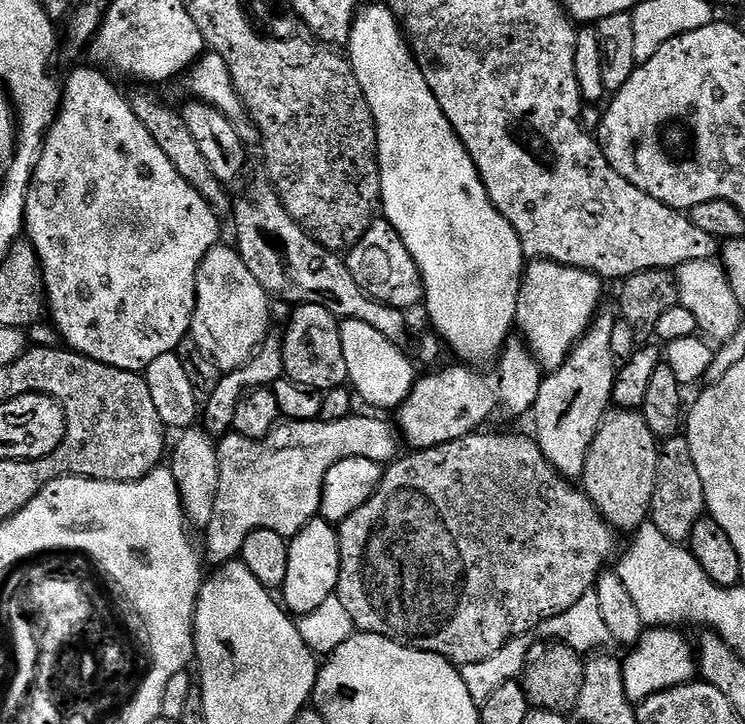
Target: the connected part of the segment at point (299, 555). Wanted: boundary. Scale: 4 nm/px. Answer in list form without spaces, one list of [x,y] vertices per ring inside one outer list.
[[[323,518],[311,520],[288,542],[290,567],[286,570],[286,582],[282,589],[282,604],[289,613],[297,617],[318,610],[322,602],[336,595],[340,577],[340,534]]]

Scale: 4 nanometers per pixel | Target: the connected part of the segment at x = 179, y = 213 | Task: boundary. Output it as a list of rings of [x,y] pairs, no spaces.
[[[87,67],[74,69],[69,74],[68,81],[63,81],[60,112],[49,128],[48,135],[44,137],[36,169],[32,172],[31,181],[26,188],[23,213],[26,239],[32,243],[36,256],[40,259],[40,270],[46,289],[46,308],[50,316],[52,312],[50,320],[59,339],[71,351],[81,352],[91,360],[109,364],[123,372],[143,374],[148,371],[148,364],[154,362],[154,358],[162,358],[162,354],[175,352],[179,344],[191,333],[192,316],[196,313],[198,266],[202,258],[206,258],[208,251],[221,243],[222,220],[208,205],[206,198],[202,198],[202,194],[198,194],[198,190],[194,190],[194,186],[190,186],[190,182],[186,182],[186,178],[182,178],[182,174],[174,170],[174,162],[170,162],[170,158],[162,154],[162,146],[158,146],[158,142],[150,138],[150,130],[146,130],[142,122],[138,122],[138,114],[134,114],[129,97],[123,96],[112,85],[113,77],[105,74],[99,67]]]

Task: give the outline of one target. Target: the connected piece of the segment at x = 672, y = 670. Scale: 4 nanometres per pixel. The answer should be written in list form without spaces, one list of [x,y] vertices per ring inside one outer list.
[[[652,626],[636,641],[628,661],[623,661],[624,685],[629,700],[643,702],[652,697],[655,692],[664,692],[668,688],[676,688],[680,684],[690,684],[698,676],[698,656],[688,645],[683,631],[672,626]]]

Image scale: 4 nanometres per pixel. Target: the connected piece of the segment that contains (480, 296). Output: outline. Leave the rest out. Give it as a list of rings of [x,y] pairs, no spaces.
[[[387,3],[371,4],[356,14],[346,45],[346,55],[376,123],[376,161],[380,163],[382,216],[394,226],[402,242],[406,242],[410,258],[414,258],[422,274],[422,304],[428,307],[428,316],[436,327],[435,335],[447,347],[448,344],[452,347],[457,361],[468,366],[491,365],[504,351],[516,324],[520,282],[526,267],[522,242],[514,226],[488,197],[486,186],[466,146],[460,141],[454,126],[450,126],[446,114],[442,114],[442,106],[438,106],[438,98],[434,98],[434,90],[430,90],[396,16]]]

